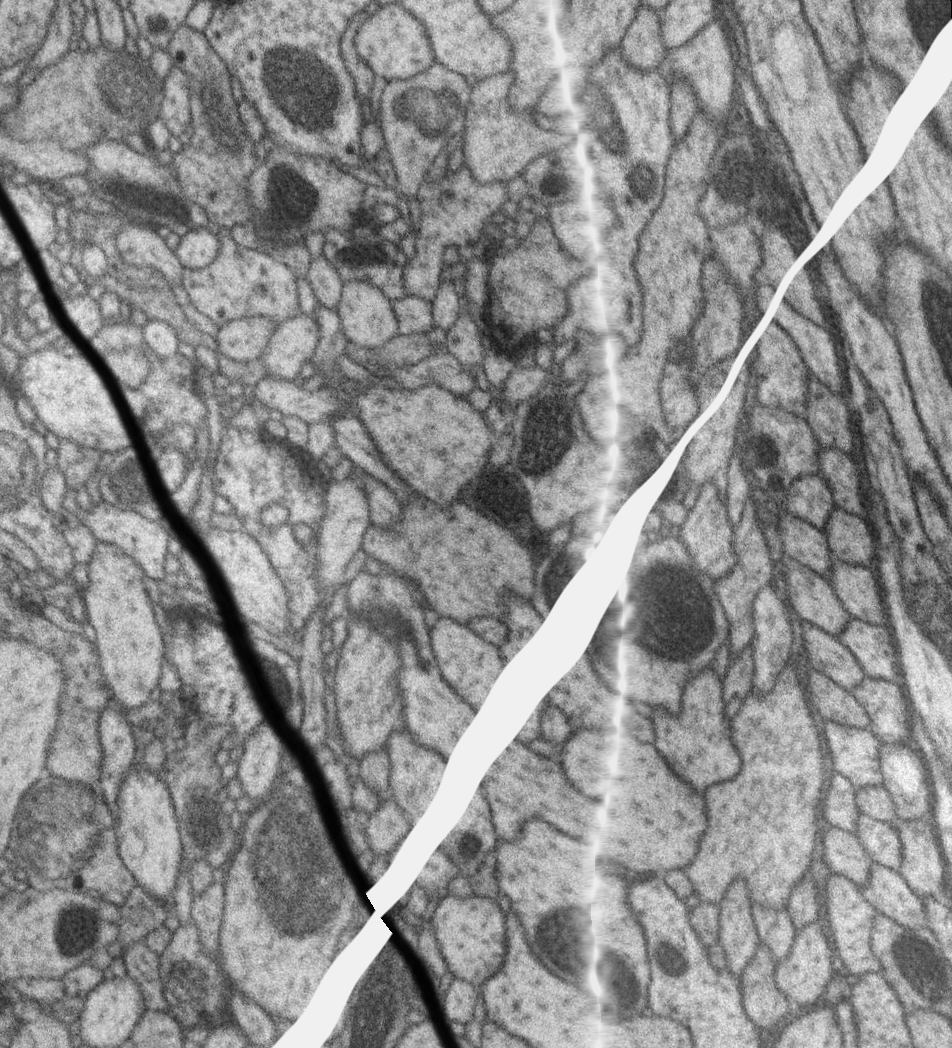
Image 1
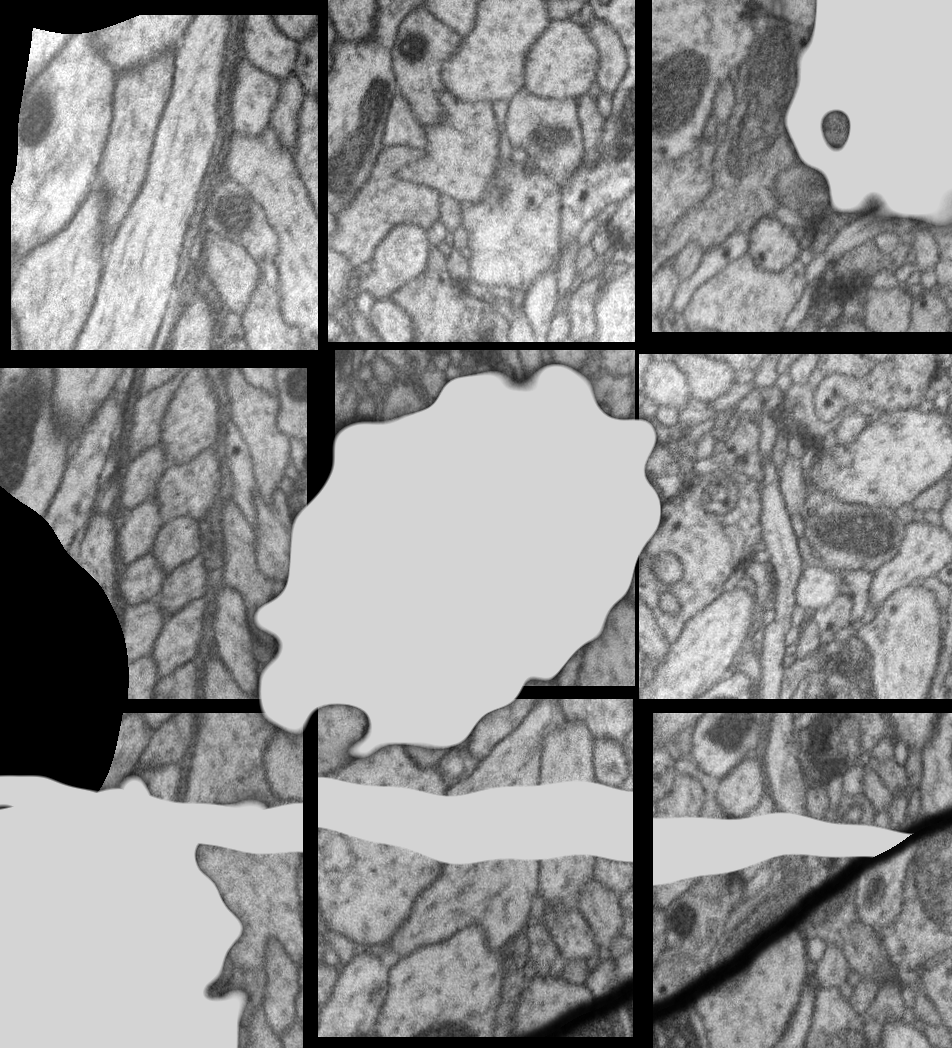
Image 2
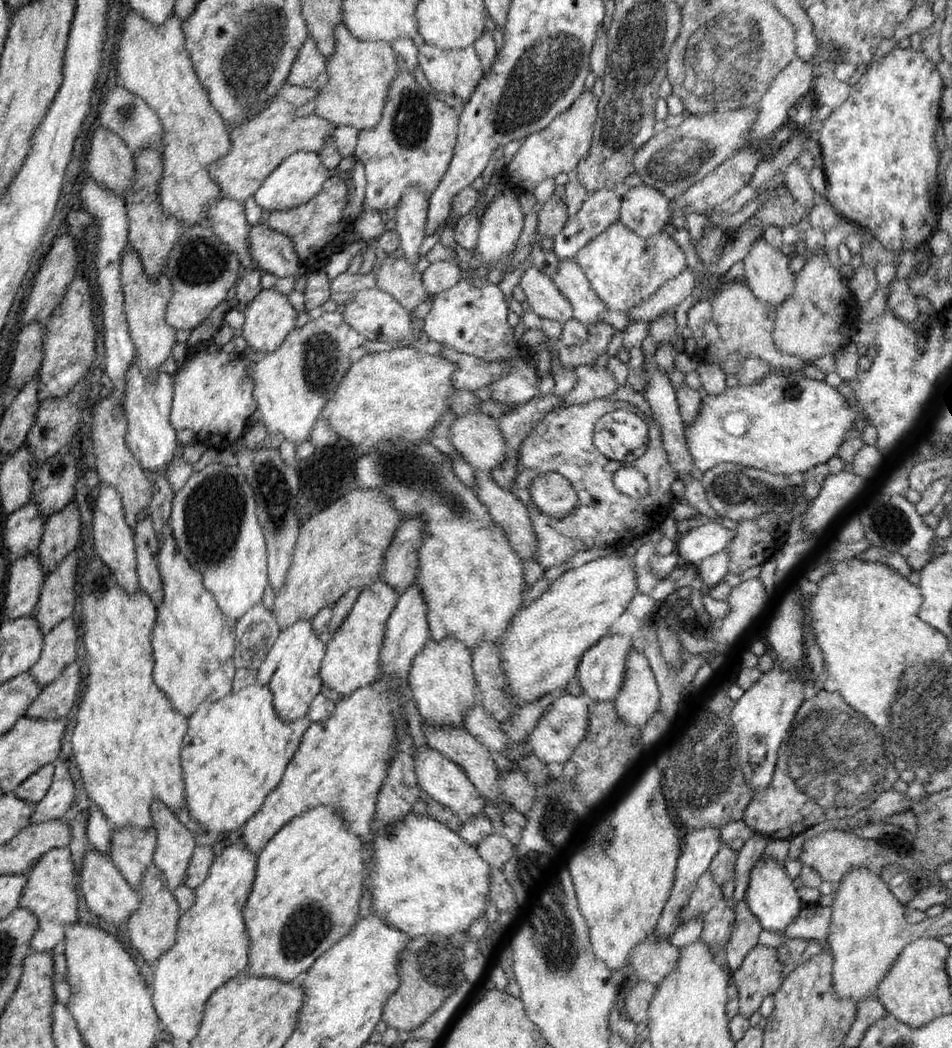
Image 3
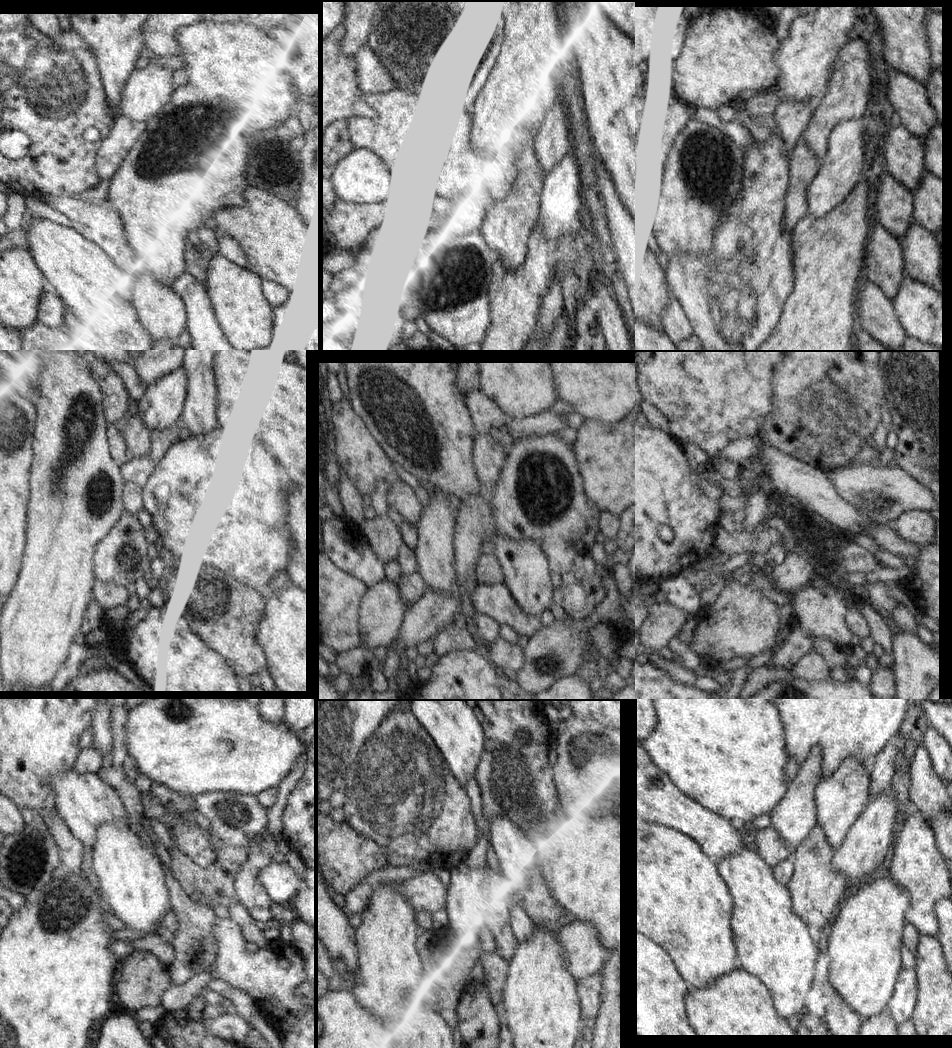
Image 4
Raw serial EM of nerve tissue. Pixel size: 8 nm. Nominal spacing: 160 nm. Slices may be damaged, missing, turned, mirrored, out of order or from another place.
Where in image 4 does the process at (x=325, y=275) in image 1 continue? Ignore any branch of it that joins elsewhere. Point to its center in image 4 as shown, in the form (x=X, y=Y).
(x=383, y=536)

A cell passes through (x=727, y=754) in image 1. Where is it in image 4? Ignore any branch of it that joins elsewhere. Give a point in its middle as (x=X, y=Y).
(x=737, y=296)

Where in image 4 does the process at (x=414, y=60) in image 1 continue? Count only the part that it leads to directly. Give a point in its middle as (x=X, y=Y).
(x=513, y=372)

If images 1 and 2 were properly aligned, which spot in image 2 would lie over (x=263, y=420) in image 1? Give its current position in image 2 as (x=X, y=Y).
(x=713, y=467)

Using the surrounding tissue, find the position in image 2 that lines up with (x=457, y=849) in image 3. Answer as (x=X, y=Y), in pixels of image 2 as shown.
(x=562, y=983)

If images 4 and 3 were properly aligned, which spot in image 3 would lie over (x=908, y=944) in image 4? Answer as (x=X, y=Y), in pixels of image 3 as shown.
(x=51, y=964)

